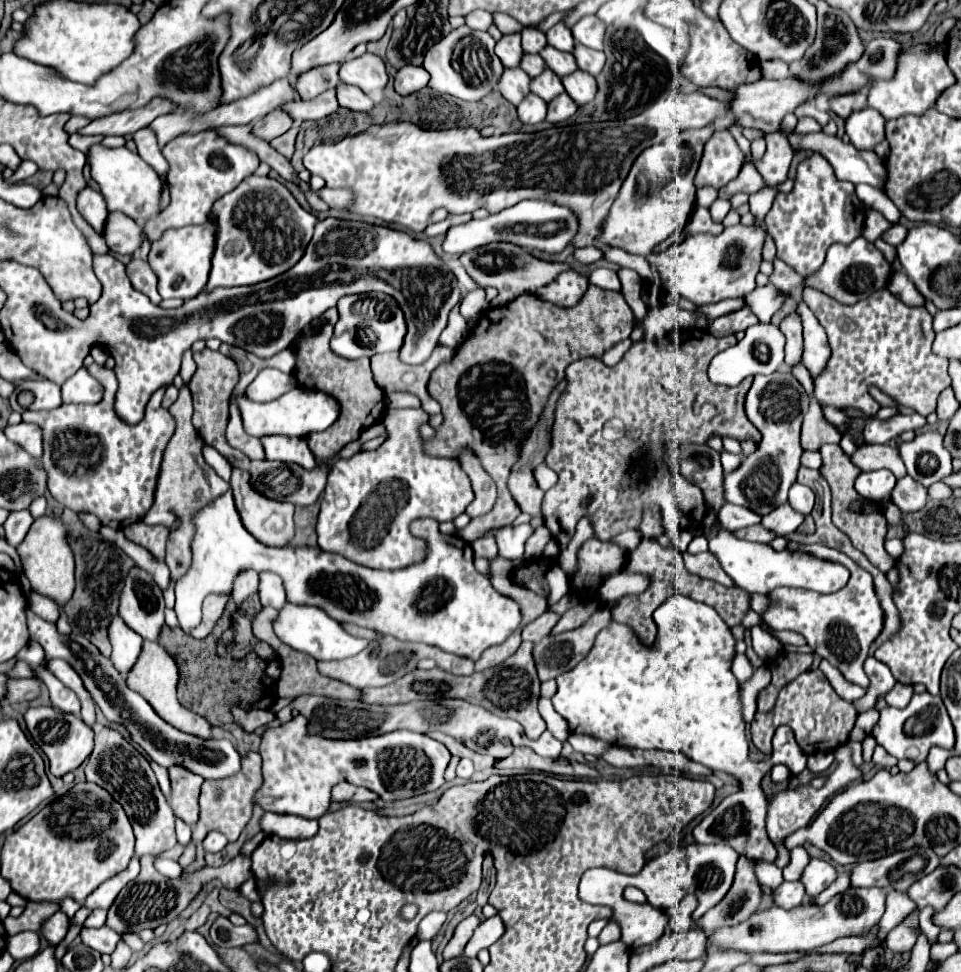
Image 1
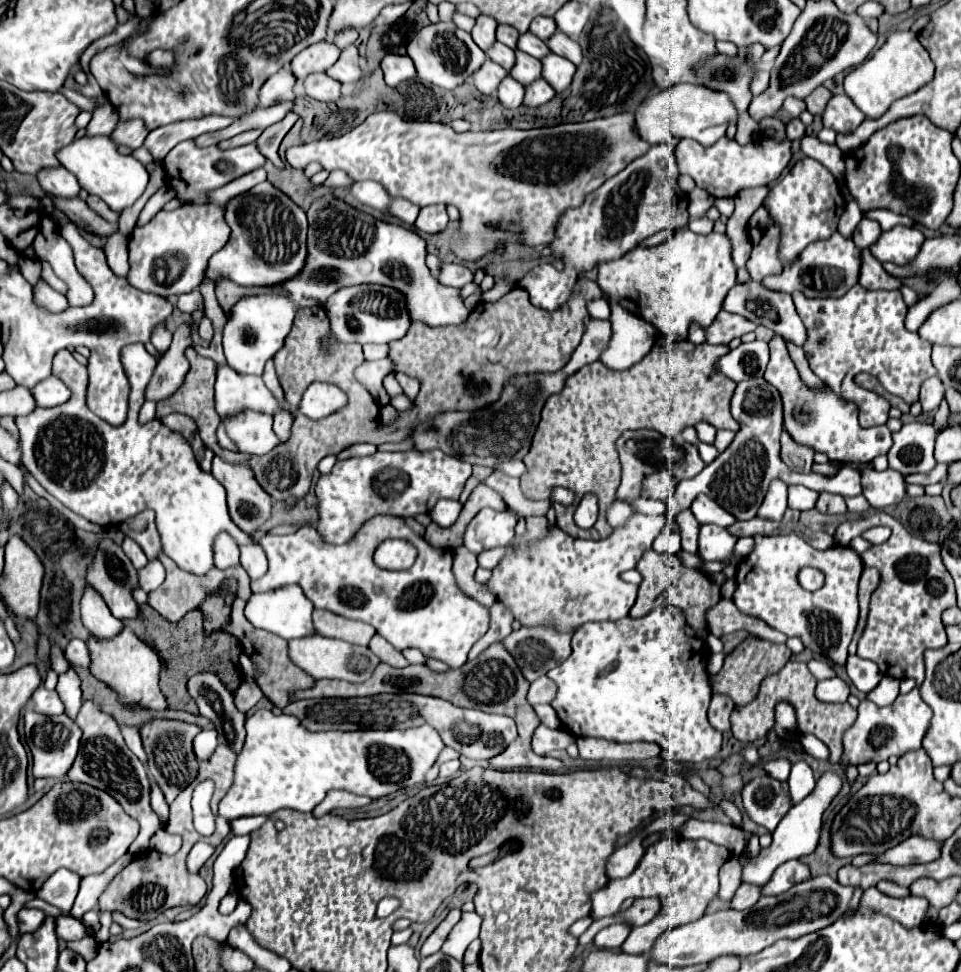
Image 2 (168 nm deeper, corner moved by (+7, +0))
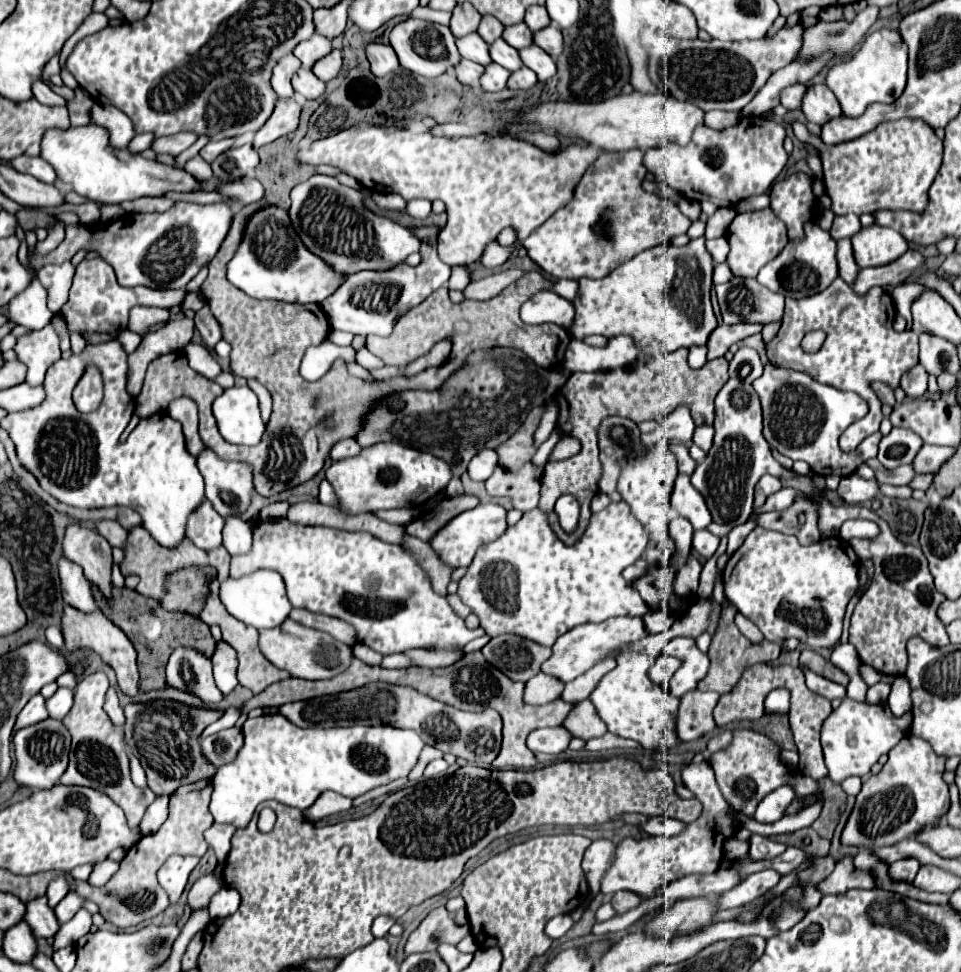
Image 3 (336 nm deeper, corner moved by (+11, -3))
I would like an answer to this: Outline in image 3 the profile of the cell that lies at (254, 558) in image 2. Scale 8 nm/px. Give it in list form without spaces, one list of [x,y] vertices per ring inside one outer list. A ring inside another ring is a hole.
[[[227,518],[223,528],[223,546],[231,556],[243,556],[253,546],[253,524],[241,518]]]

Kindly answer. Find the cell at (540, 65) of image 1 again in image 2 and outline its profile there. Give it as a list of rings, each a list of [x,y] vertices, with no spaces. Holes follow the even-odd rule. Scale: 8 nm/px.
[[[495,43],[495,45],[491,45],[487,51],[487,57],[491,59],[491,61],[495,61],[495,63],[499,63],[501,67],[505,67],[507,71],[515,65],[515,55],[513,55],[513,49],[509,49],[507,45],[503,45],[503,43]]]

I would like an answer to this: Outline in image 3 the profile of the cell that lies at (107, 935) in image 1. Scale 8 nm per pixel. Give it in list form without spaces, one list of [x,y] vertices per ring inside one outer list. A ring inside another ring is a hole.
[[[35,898],[27,904],[27,914],[25,914],[25,922],[31,924],[31,930],[35,930],[37,938],[53,938],[61,924],[53,912],[53,908],[49,908],[47,898]]]

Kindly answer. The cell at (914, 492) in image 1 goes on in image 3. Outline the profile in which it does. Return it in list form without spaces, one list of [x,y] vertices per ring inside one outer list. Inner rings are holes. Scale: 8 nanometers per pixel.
[[[851,474],[847,478],[841,478],[837,492],[847,504],[863,504],[863,502],[871,502],[879,496],[879,482],[865,480],[857,474]]]

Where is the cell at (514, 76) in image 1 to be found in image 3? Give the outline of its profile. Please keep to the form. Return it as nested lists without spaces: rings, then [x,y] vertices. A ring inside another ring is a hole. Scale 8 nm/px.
[[[461,60],[459,66],[455,68],[455,74],[457,74],[457,80],[465,86],[477,86],[479,84],[479,78],[483,76],[485,72],[485,66],[477,64],[477,62],[471,62],[471,60]]]

